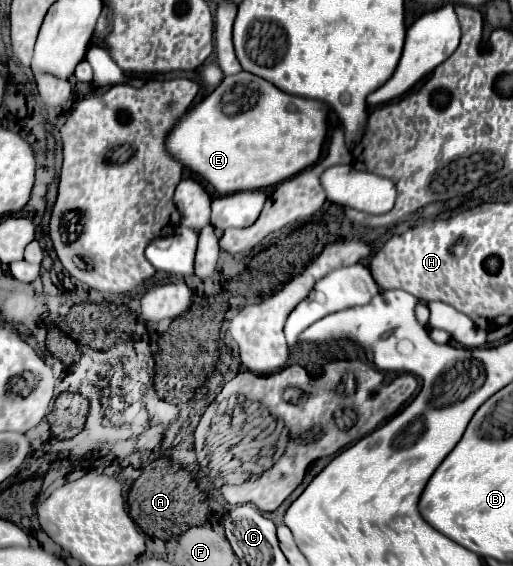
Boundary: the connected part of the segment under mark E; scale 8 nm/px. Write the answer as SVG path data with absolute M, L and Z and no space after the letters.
M242 70L234 76L224 76L220 86L212 94L208 94L204 100L200 100L180 116L172 132L166 134L166 152L176 162L180 162L184 170L194 172L198 178L210 184L218 196L228 196L242 190L260 190L274 186L316 164L326 134L326 112L326 104L286 94L264 78Z

